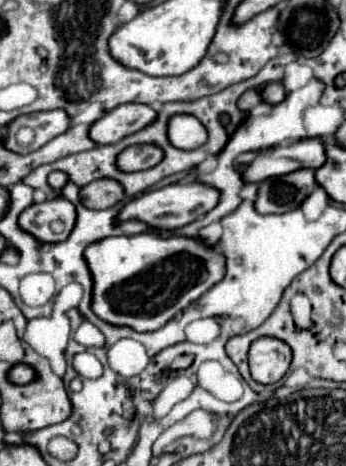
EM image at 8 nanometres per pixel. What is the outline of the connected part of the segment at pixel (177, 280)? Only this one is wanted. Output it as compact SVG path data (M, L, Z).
M143 232L135 236L109 236L93 242L85 250L85 260L93 274L93 312L111 324L129 326L137 332L151 332L175 318L185 306L195 302L213 284L223 280L225 258L215 246L207 246L201 238L169 236L163 238L157 232Z

